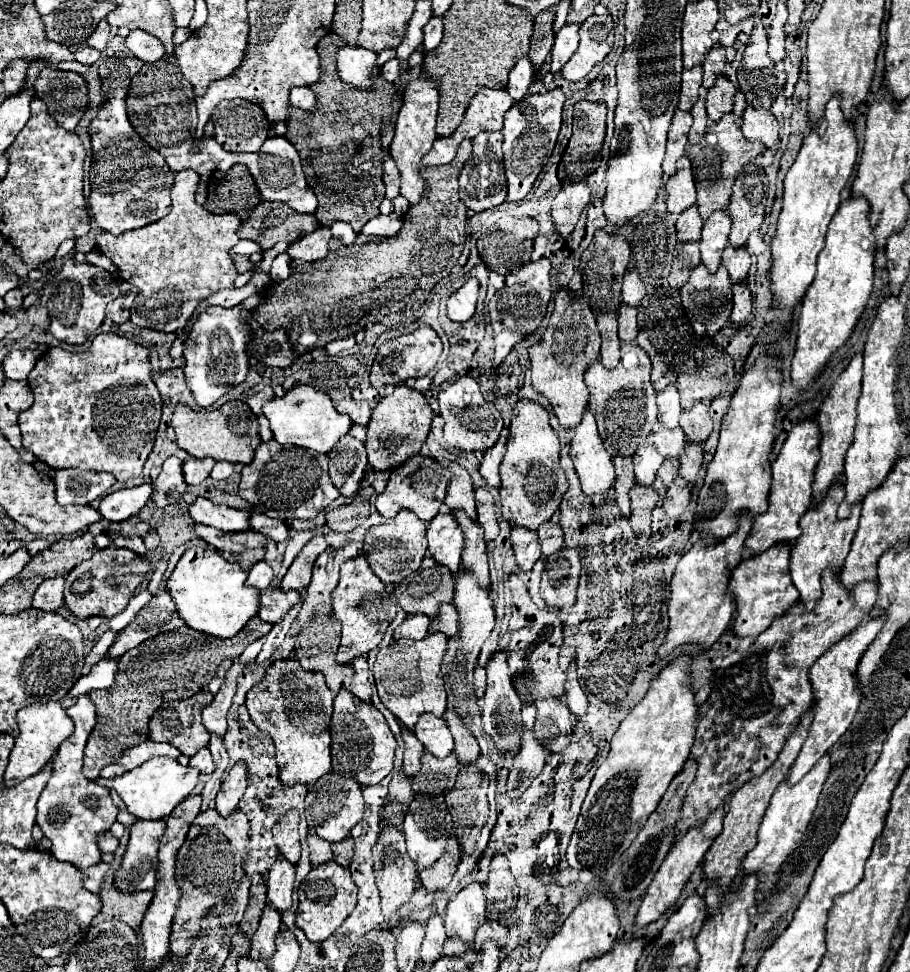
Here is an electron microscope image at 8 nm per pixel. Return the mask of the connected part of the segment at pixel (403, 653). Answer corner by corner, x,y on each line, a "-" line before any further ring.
429,634
423,640
397,640
391,646
381,648
377,652
373,676
379,698
385,704
385,708
391,710
395,718
409,730
417,724
421,714
429,712
441,718
447,710
447,694
441,674
441,660
445,656
445,648
445,634

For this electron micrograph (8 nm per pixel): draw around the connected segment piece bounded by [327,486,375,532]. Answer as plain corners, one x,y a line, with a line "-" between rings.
372,486
361,488
350,504
335,508
327,514
327,526
336,532
353,530
369,516
369,499
374,494

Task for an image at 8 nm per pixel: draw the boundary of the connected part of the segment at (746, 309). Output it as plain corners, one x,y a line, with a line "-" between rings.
733,284
733,312
731,312
731,322
733,324
743,324
751,316
751,292
745,284

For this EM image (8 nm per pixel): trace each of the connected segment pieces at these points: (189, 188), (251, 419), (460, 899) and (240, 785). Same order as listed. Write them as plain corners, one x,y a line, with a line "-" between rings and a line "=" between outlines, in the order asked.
181,170
171,188
171,212
145,228
113,236
101,232
95,246
119,268
119,276
139,288
139,296
131,308
131,322
141,328
159,326
163,332
183,330
193,310
223,288
235,288
237,270
233,266
231,248
239,242
237,228
241,220
235,214
211,214
195,202
199,174
=
229,400
217,410
199,410
199,412
191,410
185,404
177,404
171,424
177,434
179,448
183,448
185,452
189,452
195,458
211,456
215,460
247,464
253,460
255,448
261,444
257,416
241,400
=
481,884
465,886
445,912
445,930
449,938
459,938
463,944
473,944
477,926
485,922
485,894
=
239,762
227,772
221,784
221,790
217,792
217,798
215,798
215,810
223,818
229,816
233,810
237,810
237,802
241,800
245,788
247,788
247,766

